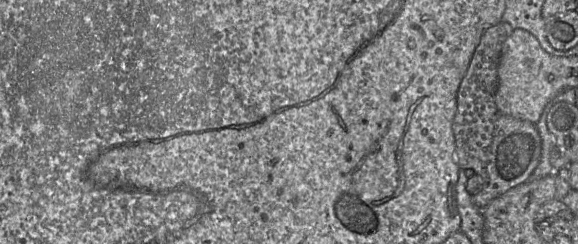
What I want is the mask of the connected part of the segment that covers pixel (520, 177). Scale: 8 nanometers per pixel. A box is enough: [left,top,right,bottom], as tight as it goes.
[452,21,542,210]

